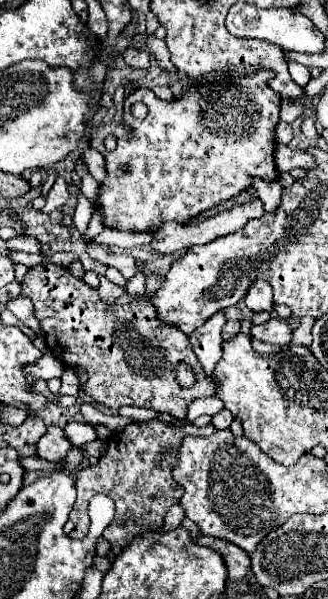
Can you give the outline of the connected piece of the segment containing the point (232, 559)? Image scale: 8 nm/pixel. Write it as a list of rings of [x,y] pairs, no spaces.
[[[200,534],[192,536],[192,542],[200,544],[200,546],[208,546],[222,556],[226,570],[228,570],[228,580],[234,582],[248,574],[250,554],[246,554],[244,550],[238,550],[238,546],[234,546],[232,542],[222,542],[220,538],[210,538],[210,536],[200,536]]]

